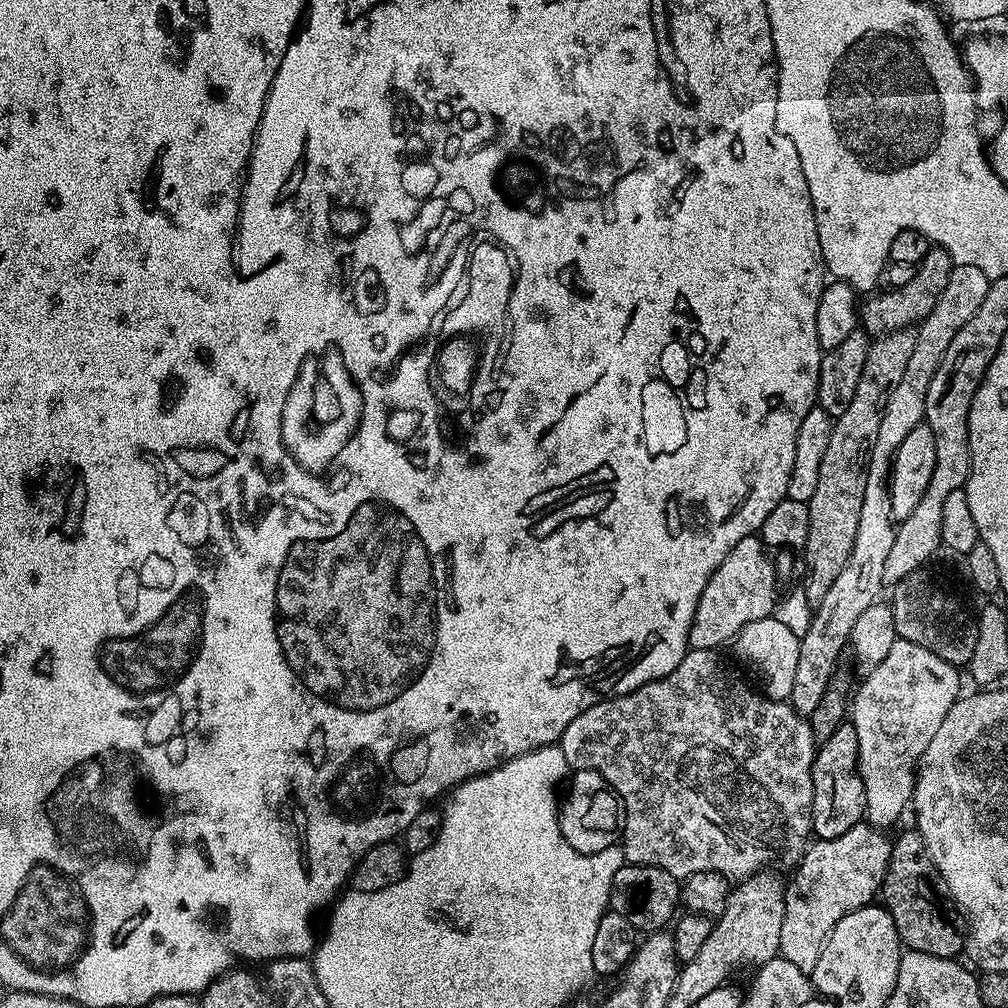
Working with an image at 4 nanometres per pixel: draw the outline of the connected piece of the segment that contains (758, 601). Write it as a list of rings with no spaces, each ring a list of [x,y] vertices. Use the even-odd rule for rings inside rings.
[[[759,535],[742,538],[742,542],[738,542],[730,554],[726,554],[722,566],[718,566],[710,582],[706,582],[702,598],[698,598],[694,622],[688,631],[689,649],[723,649],[723,644],[731,645],[750,622],[758,622],[758,618],[773,615],[778,603],[776,572],[767,554],[766,545]]]

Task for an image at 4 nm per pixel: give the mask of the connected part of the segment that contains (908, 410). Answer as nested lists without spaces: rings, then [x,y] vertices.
[[[955,265],[950,274],[950,282],[946,282],[946,290],[942,290],[942,298],[934,302],[934,310],[930,310],[930,314],[915,329],[914,354],[910,354],[910,363],[898,381],[898,386],[894,386],[890,402],[886,402],[882,427],[878,430],[878,442],[874,442],[874,450],[868,459],[866,498],[862,498],[862,514],[858,517],[858,535],[854,538],[854,550],[850,550],[846,566],[842,566],[841,573],[834,578],[834,583],[827,590],[822,602],[815,605],[810,626],[807,627],[806,634],[800,637],[797,673],[794,674],[789,701],[802,717],[808,718],[818,707],[832,676],[835,675],[834,664],[851,639],[855,622],[867,606],[877,601],[877,595],[884,588],[883,569],[890,554],[890,546],[894,546],[896,533],[890,491],[896,452],[902,442],[906,442],[906,434],[910,434],[914,426],[924,423],[926,390],[930,386],[930,378],[934,378],[950,342],[954,342],[954,334],[958,334],[958,330],[962,330],[962,326],[966,326],[970,318],[974,318],[978,306],[982,306],[982,298],[986,298],[989,283],[988,276],[982,274],[978,266]]]

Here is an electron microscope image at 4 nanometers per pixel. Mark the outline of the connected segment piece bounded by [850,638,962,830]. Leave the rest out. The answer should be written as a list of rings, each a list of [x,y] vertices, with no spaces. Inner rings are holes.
[[[897,639],[890,646],[890,654],[878,662],[867,673],[868,676],[855,689],[850,700],[850,723],[858,734],[858,758],[860,777],[864,783],[864,810],[867,823],[881,830],[888,830],[891,824],[900,820],[900,815],[909,811],[912,791],[916,789],[916,769],[921,754],[930,746],[930,738],[942,726],[942,718],[950,714],[950,706],[961,695],[960,676],[957,665],[938,658],[926,646]]]

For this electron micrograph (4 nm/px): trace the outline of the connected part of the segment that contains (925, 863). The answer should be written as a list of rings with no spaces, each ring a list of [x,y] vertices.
[[[919,831],[904,832],[900,837],[892,840],[892,857],[888,863],[888,873],[884,879],[882,889],[882,904],[887,908],[890,918],[894,918],[894,926],[900,935],[901,945],[905,949],[922,954],[934,954],[938,958],[947,960],[959,957],[966,948],[966,932],[960,924],[940,905],[940,900],[936,897],[936,888],[932,885],[934,880],[934,865],[932,856],[928,852],[928,844]]]

